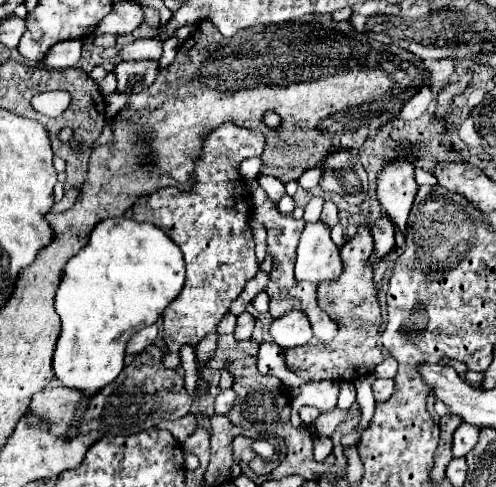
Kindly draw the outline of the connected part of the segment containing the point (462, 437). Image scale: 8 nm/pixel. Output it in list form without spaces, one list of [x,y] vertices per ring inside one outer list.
[[[462,422],[456,432],[454,432],[454,446],[452,446],[452,454],[454,456],[464,456],[466,452],[470,452],[476,442],[478,442],[478,434],[480,434],[480,428],[478,426],[472,426],[468,422]]]

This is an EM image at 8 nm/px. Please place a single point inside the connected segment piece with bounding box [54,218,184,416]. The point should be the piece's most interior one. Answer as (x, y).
(121, 281)

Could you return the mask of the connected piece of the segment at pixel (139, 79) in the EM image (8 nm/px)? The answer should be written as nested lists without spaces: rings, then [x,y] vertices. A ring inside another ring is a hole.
[[[128,60],[120,62],[114,72],[118,76],[118,90],[132,94],[148,88],[154,82],[156,74],[160,72],[160,64],[158,60]]]

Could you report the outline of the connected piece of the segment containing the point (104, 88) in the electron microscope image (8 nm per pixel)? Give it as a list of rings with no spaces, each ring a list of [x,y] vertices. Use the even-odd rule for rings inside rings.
[[[108,72],[105,78],[99,83],[99,89],[104,96],[108,96],[117,89],[117,80],[113,72]]]

